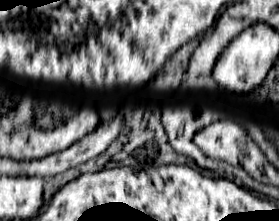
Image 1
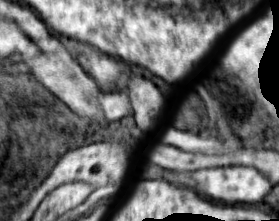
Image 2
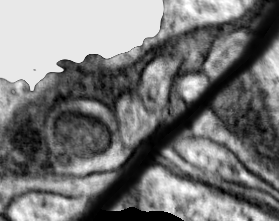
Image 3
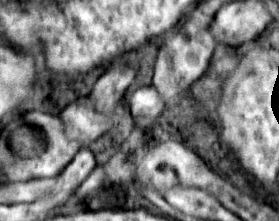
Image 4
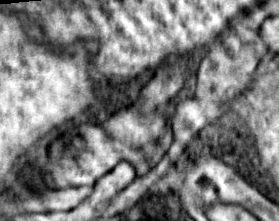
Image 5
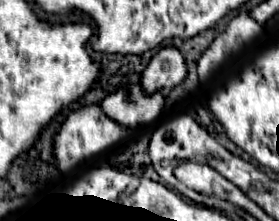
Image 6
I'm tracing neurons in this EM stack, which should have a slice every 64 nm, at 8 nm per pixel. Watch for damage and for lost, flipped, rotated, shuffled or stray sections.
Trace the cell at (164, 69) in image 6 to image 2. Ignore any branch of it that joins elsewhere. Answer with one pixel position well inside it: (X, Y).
(148, 108)

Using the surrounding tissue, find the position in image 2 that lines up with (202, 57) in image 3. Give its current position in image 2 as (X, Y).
(88, 73)

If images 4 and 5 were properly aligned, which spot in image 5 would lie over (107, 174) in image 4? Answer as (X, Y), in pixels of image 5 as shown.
(147, 186)

